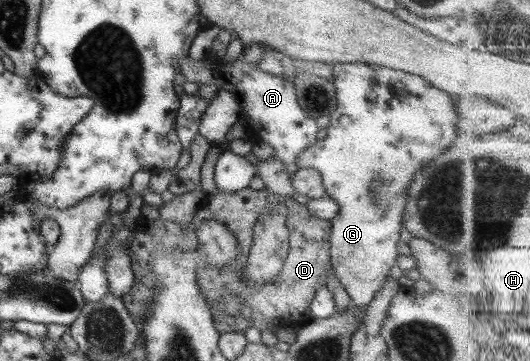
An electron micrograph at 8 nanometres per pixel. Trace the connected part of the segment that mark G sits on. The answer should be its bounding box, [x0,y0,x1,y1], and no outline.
[295,63,460,307]

